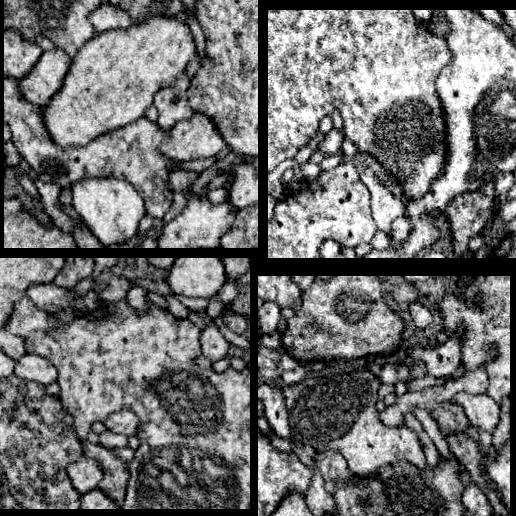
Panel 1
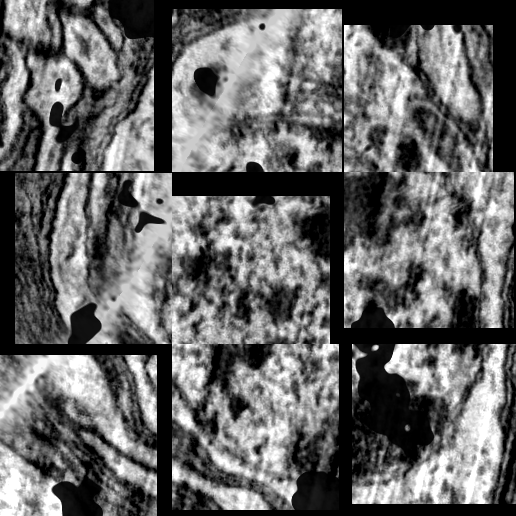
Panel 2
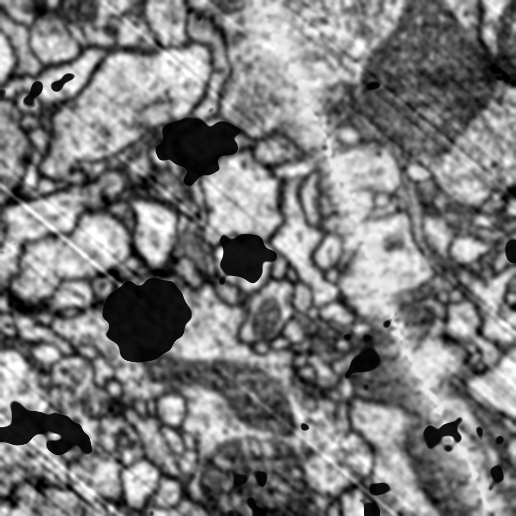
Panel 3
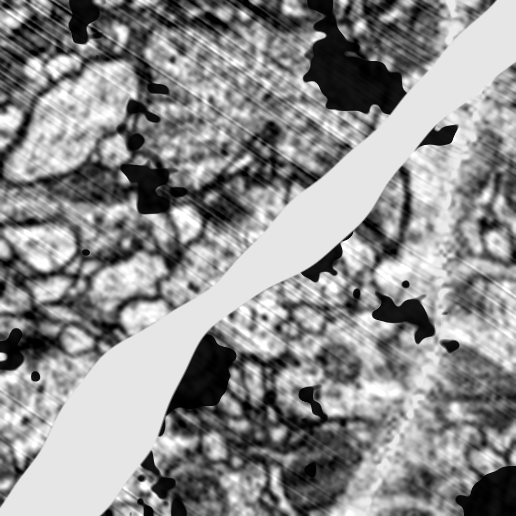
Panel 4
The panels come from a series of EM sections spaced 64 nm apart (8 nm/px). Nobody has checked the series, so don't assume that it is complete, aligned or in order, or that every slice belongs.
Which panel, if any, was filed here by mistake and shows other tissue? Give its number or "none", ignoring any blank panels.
2

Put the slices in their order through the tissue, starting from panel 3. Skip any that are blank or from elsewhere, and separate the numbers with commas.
3, 1, 4

